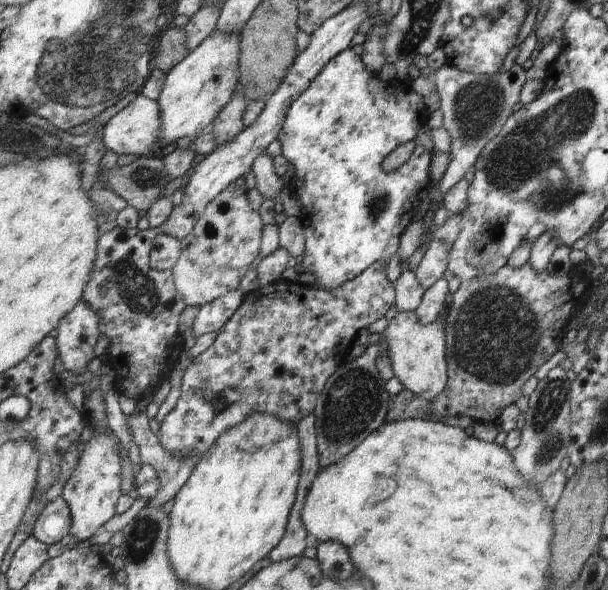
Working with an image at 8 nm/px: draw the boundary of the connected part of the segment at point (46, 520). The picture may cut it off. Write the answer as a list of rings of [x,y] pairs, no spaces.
[[[62,496],[49,501],[36,518],[32,535],[48,547],[70,534],[72,516]]]

